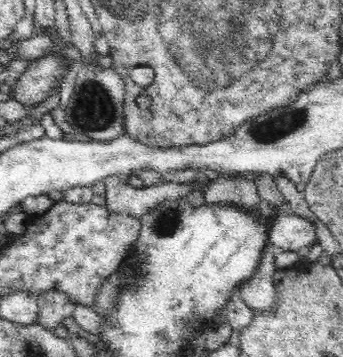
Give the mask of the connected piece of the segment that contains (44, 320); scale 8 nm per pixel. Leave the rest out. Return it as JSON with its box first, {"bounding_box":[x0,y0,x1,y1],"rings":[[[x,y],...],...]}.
{"bounding_box":[35,289,76,331],"rings":[[[56,289],[40,293],[37,298],[38,316],[35,322],[51,331],[54,331],[57,325],[61,325],[67,317],[71,317],[76,306],[64,296],[64,293]]]}

